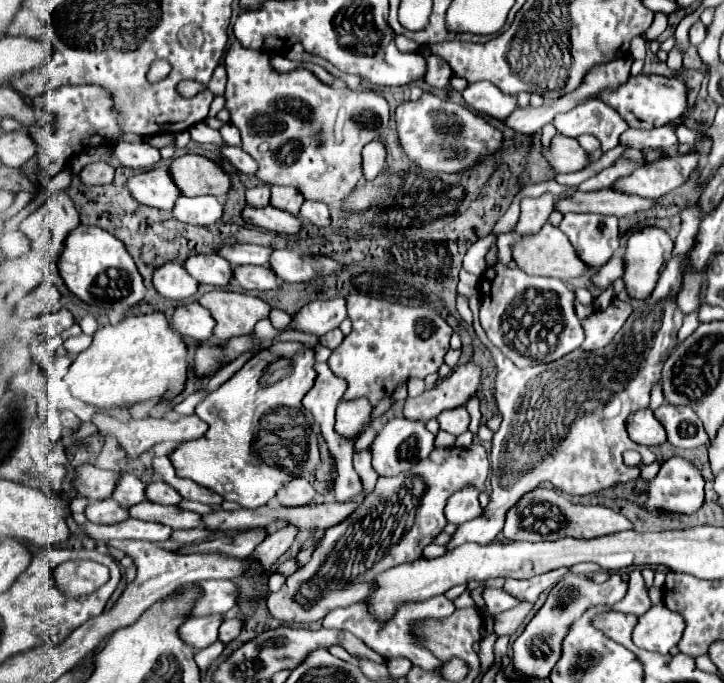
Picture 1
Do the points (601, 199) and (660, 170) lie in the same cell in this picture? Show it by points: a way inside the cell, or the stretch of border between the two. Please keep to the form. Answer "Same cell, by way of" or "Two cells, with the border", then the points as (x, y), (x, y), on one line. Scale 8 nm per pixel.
Two cells, with the border (612, 187), (612, 190), (615, 190), (616, 192), (621, 192), (622, 194), (627, 194), (628, 196), (639, 196), (647, 199), (655, 199)

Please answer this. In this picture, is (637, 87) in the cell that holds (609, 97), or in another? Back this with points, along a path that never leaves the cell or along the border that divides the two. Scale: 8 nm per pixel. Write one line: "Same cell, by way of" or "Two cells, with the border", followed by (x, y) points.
Same cell, by way of (622, 94)

